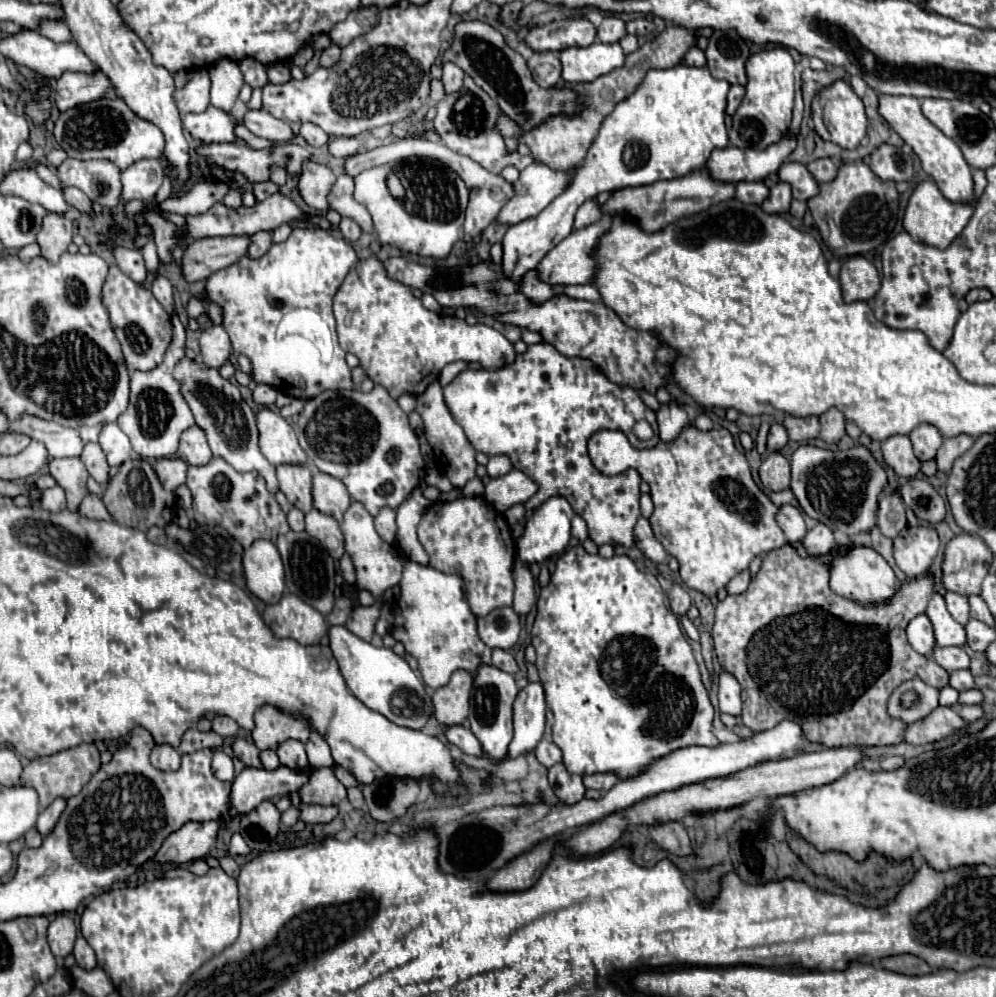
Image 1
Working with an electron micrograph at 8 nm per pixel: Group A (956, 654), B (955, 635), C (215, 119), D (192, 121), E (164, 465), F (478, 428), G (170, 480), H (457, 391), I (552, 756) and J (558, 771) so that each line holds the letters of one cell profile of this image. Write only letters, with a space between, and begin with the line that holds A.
A
B
C D
E G
F H
I
J

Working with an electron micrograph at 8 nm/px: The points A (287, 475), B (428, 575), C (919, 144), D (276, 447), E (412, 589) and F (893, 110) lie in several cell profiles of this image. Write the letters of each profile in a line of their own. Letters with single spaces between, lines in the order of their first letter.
A
B E
C F
D

